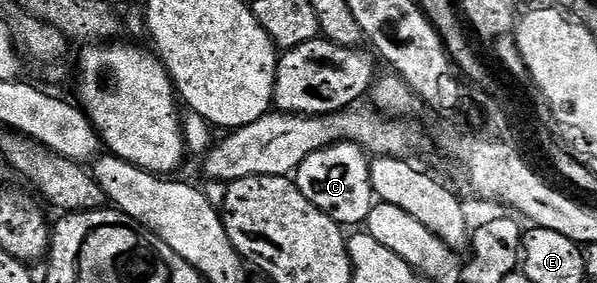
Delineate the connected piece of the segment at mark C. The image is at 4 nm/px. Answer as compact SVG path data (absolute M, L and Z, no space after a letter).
M337 142L320 152L312 152L304 164L296 171L296 181L300 192L320 212L324 212L343 228L358 228L365 223L375 204L376 195L370 183L371 159L355 142Z

